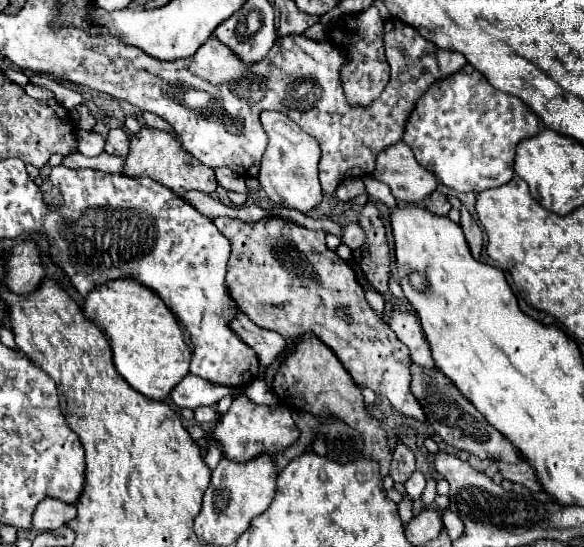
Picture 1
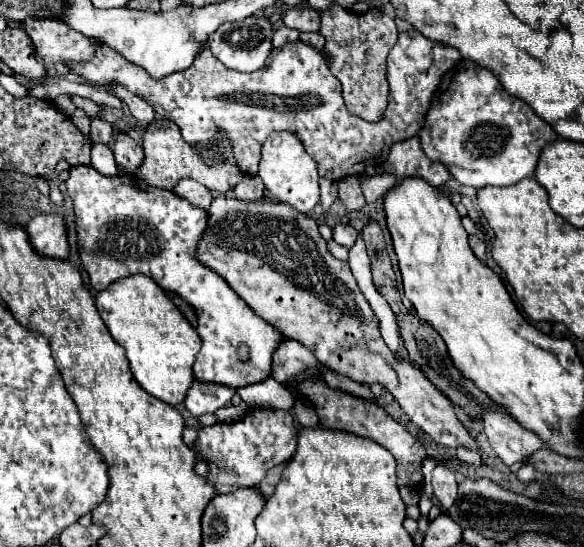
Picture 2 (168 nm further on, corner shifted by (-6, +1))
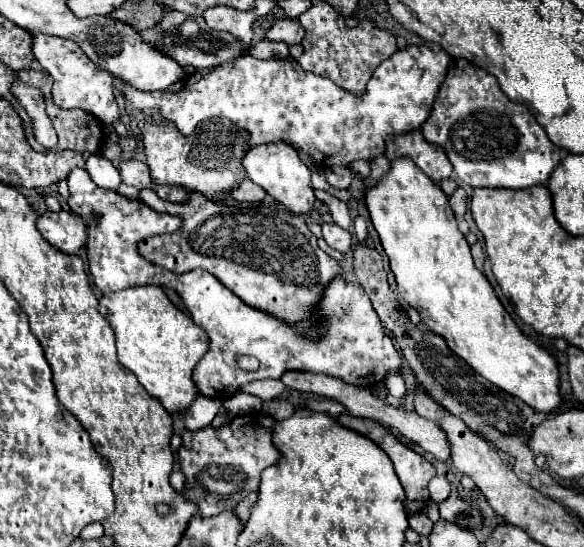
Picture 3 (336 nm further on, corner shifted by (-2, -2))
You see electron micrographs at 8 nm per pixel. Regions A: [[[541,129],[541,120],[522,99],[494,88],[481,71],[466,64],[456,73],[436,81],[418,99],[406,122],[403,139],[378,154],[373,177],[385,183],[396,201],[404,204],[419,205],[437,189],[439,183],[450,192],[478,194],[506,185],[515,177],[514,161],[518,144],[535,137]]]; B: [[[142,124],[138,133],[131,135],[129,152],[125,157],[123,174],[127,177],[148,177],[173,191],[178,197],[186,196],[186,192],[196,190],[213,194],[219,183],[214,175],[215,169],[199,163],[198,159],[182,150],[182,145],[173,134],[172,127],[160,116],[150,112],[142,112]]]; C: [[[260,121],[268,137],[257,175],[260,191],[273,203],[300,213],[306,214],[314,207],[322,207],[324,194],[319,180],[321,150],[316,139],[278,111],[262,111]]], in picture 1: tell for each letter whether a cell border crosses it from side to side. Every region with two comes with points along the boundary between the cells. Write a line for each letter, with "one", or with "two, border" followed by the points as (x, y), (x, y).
A: two, border (401, 140), (413, 152), (414, 158), (427, 168), (439, 182)
B: two, border (143, 126), (146, 125), (172, 132)
C: one

